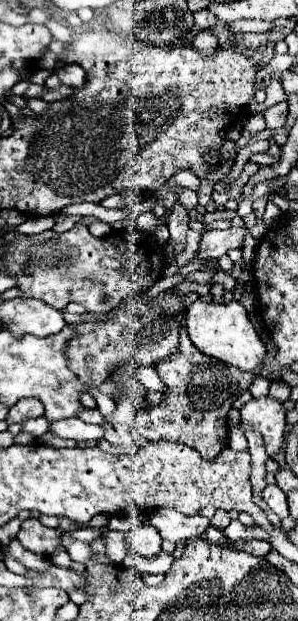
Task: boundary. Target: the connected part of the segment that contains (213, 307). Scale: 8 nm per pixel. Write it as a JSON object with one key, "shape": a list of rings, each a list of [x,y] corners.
{"shape":[[[198,298],[186,308],[186,330],[200,352],[258,376],[258,366],[262,364],[266,348],[258,338],[246,308],[238,300],[232,300],[230,304],[212,304],[204,298]]]}

